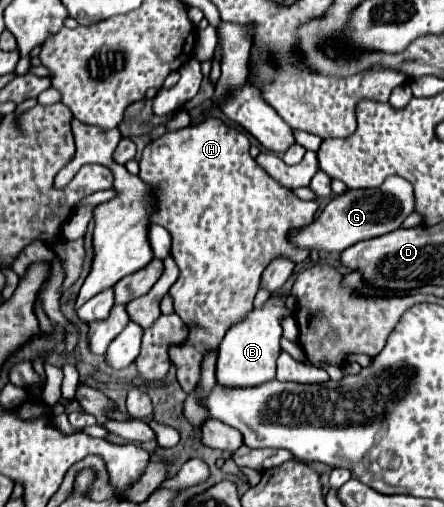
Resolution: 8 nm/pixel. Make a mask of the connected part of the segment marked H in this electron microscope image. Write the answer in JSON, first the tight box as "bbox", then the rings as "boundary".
{"bbox":[139,117,317,393],"boundary":[[[205,117],[199,123],[191,123],[185,129],[165,133],[151,141],[143,149],[139,167],[139,179],[153,189],[151,221],[169,231],[173,241],[171,257],[179,267],[179,279],[169,293],[177,315],[189,325],[189,339],[181,347],[173,347],[171,357],[177,365],[177,381],[185,393],[191,393],[199,381],[203,355],[217,347],[217,335],[225,335],[229,325],[245,319],[249,309],[253,309],[253,299],[259,291],[259,279],[265,267],[277,257],[285,257],[293,263],[301,263],[309,257],[309,251],[293,249],[293,245],[289,245],[287,231],[313,221],[317,203],[303,201],[295,197],[291,189],[273,181],[249,155],[247,135],[225,125],[217,117]]]}

